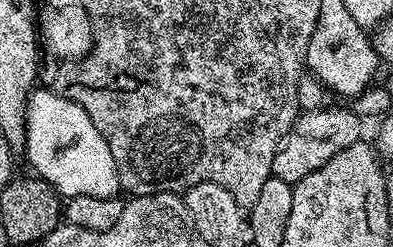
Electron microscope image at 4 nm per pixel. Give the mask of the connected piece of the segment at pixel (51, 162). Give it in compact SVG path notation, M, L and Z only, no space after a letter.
M35 87L26 104L24 155L35 168L31 169L41 179L48 181L62 198L80 194L88 194L92 198L118 196L118 171L116 162L112 162L112 150L108 150L108 142L100 130L96 130L83 108L59 92L46 88Z

